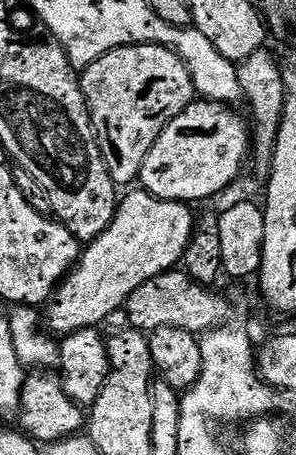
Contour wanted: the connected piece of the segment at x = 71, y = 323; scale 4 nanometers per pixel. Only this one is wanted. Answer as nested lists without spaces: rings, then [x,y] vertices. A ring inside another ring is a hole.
[[[137,191],[121,197],[110,226],[85,245],[78,263],[49,301],[44,324],[55,337],[65,338],[78,330],[102,326],[140,285],[171,271],[177,265],[174,263],[185,257],[196,223],[195,213],[190,213],[191,205],[176,200],[157,200],[151,192]]]

